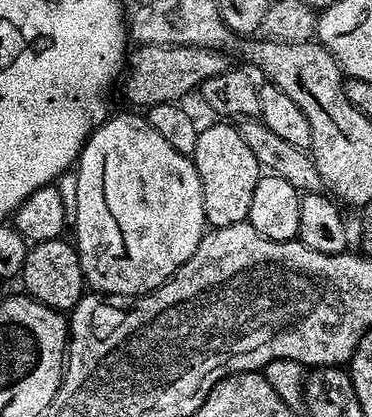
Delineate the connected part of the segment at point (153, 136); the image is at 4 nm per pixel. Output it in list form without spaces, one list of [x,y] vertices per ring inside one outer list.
[[[115,113],[91,132],[90,139],[84,144],[76,163],[76,173],[78,175],[76,180],[76,204],[72,208],[72,234],[74,230],[72,241],[80,256],[80,268],[82,269],[85,285],[99,295],[117,296],[122,300],[133,300],[141,295],[148,294],[151,290],[160,288],[167,280],[173,278],[175,272],[192,256],[192,252],[196,252],[202,235],[208,229],[206,213],[204,212],[204,192],[200,184],[200,176],[194,167],[193,157],[176,152],[176,148],[172,148],[172,144],[167,144],[164,136],[160,136],[160,132],[156,132],[156,128],[152,128],[149,120],[143,115],[142,118],[138,115],[141,113],[130,113],[134,114]]]

